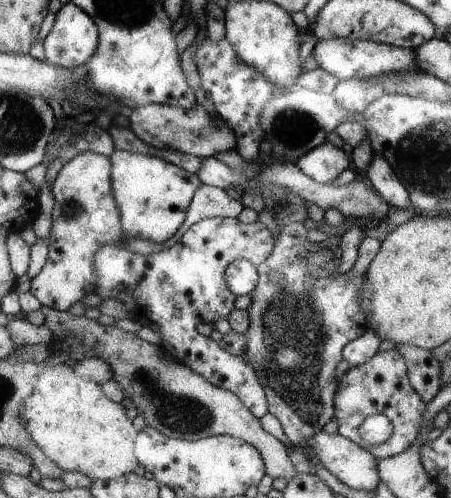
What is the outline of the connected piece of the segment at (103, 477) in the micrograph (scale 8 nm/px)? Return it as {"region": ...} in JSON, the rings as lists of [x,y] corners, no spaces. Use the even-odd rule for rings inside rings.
{"region":[[[65,362],[40,370],[34,390],[23,404],[24,426],[44,456],[62,471],[75,471],[92,481],[108,482],[138,470],[134,440],[139,432],[123,406],[106,398],[98,384],[76,376]]]}

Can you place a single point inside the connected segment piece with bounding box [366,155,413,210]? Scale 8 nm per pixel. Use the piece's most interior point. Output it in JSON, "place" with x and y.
{"place":[384,182]}

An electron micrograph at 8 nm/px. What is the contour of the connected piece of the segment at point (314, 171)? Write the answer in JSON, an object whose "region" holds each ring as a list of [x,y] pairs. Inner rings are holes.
{"region":[[[331,143],[320,144],[296,162],[296,168],[320,184],[333,183],[348,168],[353,168],[352,158]]]}

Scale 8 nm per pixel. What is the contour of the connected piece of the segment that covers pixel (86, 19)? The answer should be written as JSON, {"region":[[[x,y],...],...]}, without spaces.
{"region":[[[69,1],[56,14],[50,34],[44,38],[46,60],[72,70],[82,66],[98,46],[98,28],[92,18]]]}

